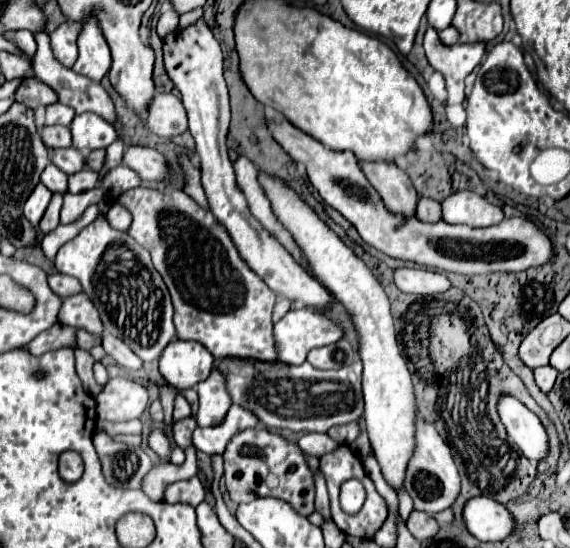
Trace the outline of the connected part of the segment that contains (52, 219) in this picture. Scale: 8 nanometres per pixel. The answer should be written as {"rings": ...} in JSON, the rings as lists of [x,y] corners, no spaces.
{"rings":[[[53,193],[53,199],[39,223],[39,229],[43,233],[49,233],[53,231],[57,225],[59,225],[59,211],[61,211],[61,205],[63,205],[63,193]]]}

